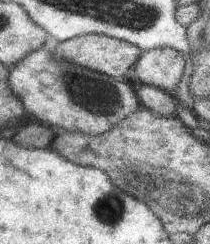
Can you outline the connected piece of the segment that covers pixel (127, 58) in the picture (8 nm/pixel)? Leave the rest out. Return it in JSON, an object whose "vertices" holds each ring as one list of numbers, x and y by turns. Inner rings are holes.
{"vertices":[[89,34,63,40,54,53,61,60,122,79,126,78,129,67,133,67,141,54,142,51,136,45,105,34]]}

